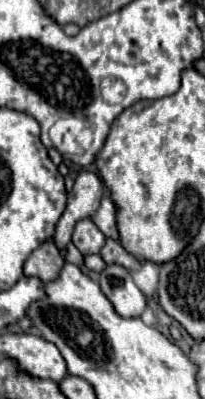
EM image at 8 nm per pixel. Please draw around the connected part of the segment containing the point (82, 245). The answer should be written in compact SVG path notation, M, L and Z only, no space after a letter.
M85 218L85 220L77 222L77 226L75 226L73 244L81 250L83 256L99 254L99 250L105 244L105 236L103 236L103 232L89 218Z

